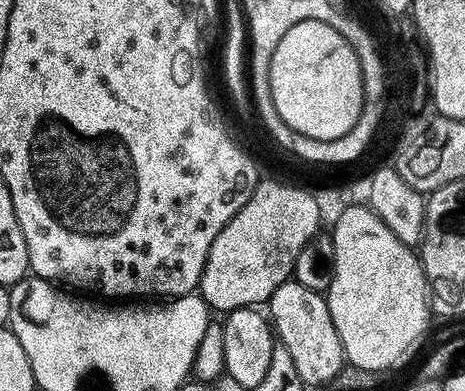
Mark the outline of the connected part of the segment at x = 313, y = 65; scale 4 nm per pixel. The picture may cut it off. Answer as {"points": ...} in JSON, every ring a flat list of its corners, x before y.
{"points":[[306,17,303,23,295,23,271,57,269,75,275,111,299,135,324,141,348,137,361,120,365,97,360,59,328,20]]}

